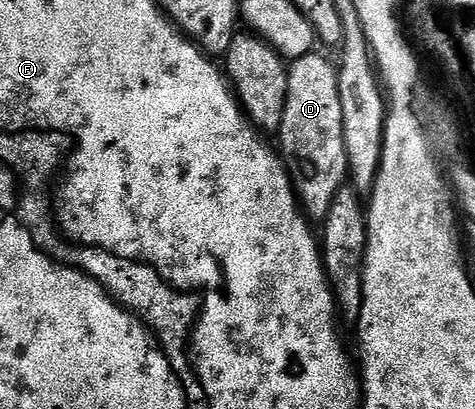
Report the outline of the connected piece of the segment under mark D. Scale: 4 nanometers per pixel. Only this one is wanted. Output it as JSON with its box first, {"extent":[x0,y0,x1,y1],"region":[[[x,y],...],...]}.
{"extent":[280,54,349,222],"region":[[[310,54],[288,65],[287,102],[283,110],[280,155],[289,173],[299,207],[313,222],[323,222],[331,210],[331,198],[346,187],[349,175],[344,149],[343,105],[340,101],[338,69],[318,54]]]}

